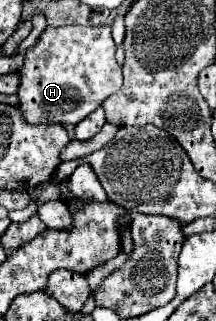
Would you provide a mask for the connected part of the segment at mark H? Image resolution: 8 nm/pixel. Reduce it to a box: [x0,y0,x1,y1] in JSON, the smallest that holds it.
[19,27,123,125]

